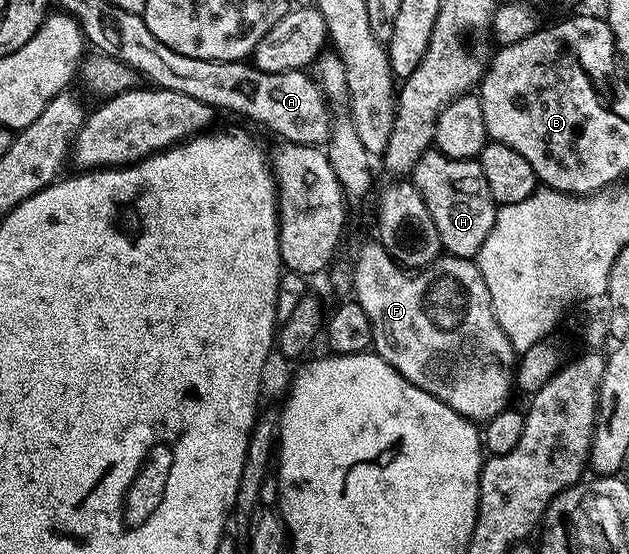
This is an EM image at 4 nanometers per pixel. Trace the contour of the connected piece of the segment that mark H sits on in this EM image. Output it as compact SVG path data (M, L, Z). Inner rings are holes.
M427 151L416 163L412 180L428 207L428 215L432 215L432 223L436 223L443 250L452 257L477 258L484 239L492 231L496 212L488 179L484 179L477 160L452 159L437 151Z

